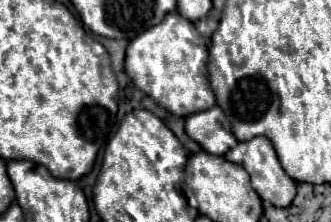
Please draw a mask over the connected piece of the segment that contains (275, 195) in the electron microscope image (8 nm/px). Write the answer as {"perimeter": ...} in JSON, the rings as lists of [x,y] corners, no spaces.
{"perimeter":[[[255,136],[253,140],[247,142],[237,142],[235,148],[231,148],[225,158],[233,164],[243,166],[249,172],[249,186],[267,202],[271,202],[273,206],[289,206],[297,194],[297,182],[293,178],[289,178],[285,174],[285,170],[281,168],[275,148],[273,144],[265,138],[265,136]]]}

